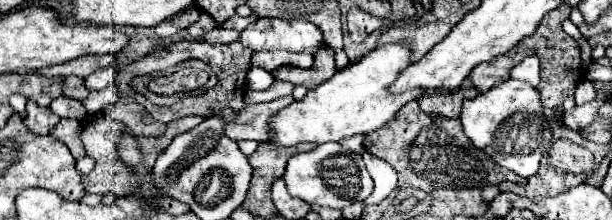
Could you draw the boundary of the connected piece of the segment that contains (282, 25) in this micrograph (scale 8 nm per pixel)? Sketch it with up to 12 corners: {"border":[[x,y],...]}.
{"border":[[260,18],[240,32],[250,50],[316,54],[314,24]]}

